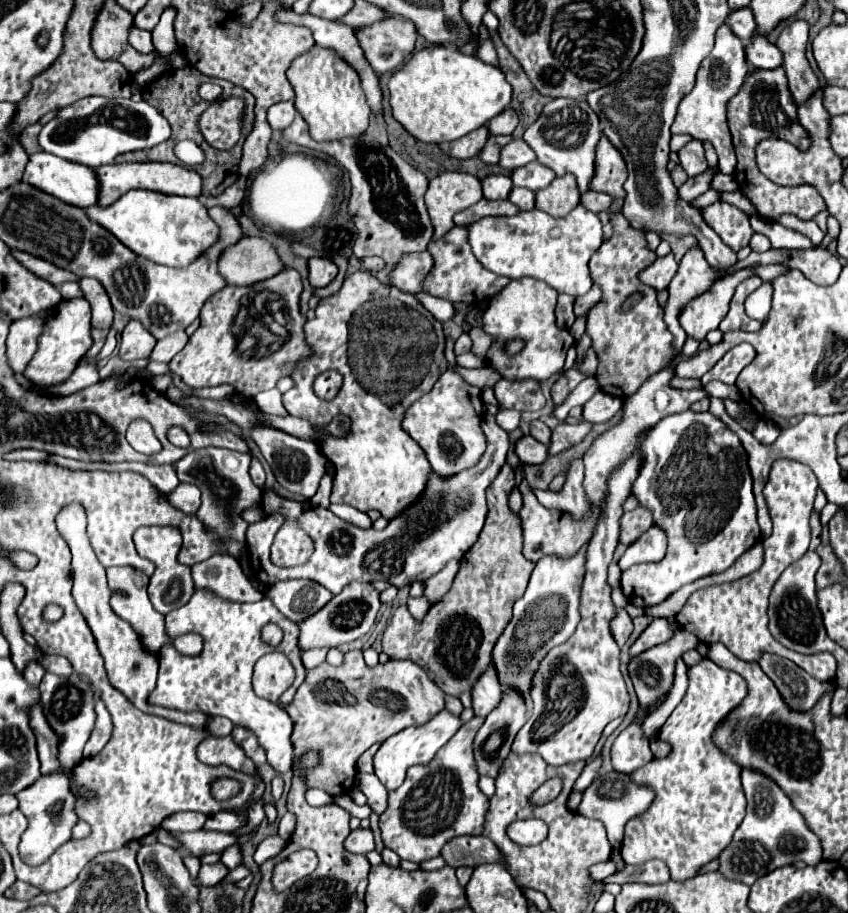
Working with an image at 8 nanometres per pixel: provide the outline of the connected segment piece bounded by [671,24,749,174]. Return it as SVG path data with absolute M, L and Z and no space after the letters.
M721 24L715 34L715 48L701 62L695 88L681 100L675 122L671 126L671 134L691 134L695 140L709 140L719 156L719 170L723 174L733 174L735 170L735 154L733 154L731 134L725 118L725 106L727 106L727 100L739 90L741 78L747 72L749 72L749 66L745 62L741 40L729 30L727 24Z

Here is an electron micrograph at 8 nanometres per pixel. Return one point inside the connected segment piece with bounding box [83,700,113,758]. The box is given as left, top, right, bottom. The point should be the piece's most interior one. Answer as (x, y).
(103, 729)

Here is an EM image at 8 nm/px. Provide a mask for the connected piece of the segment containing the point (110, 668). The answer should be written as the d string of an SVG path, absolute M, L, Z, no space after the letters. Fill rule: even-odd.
M67 504L55 518L57 530L59 534L65 538L65 542L71 548L73 554L73 598L75 604L79 606L83 618L87 620L99 652L105 660L105 670L109 676L109 682L113 688L117 688L121 694L125 694L141 712L145 714L155 714L161 718L167 718L171 722L179 722L197 730L205 730L207 726L207 716L205 714L183 714L179 710L165 710L161 706L149 706L147 696L151 694L151 690L155 688L157 682L157 658L155 654L151 654L149 650L145 650L141 636L137 634L137 630L133 626L129 626L129 622L117 618L109 606L109 588L107 588L107 580L105 580L105 568L97 562L97 556L89 544L87 538L87 522L85 522L85 510L81 508L81 504Z

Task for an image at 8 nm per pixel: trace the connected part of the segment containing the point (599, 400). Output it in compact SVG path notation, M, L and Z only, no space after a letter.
M597 392L589 402L583 404L583 420L597 424L597 422L607 422L609 418L613 418L613 414L617 410L621 410L623 400L617 396L609 396L605 392Z

